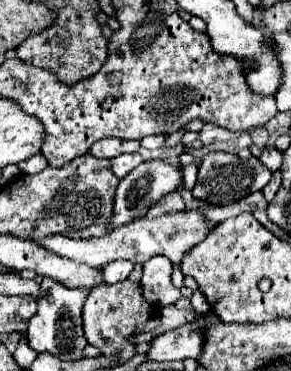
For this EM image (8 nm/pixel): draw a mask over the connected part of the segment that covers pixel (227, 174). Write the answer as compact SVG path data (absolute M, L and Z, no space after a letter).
M209 152L201 160L197 184L193 188L193 196L207 200L211 204L231 204L235 200L241 200L241 198L261 190L269 180L271 180L271 170L267 170L263 164L259 164L259 158L255 158L255 156L241 160L235 154Z

